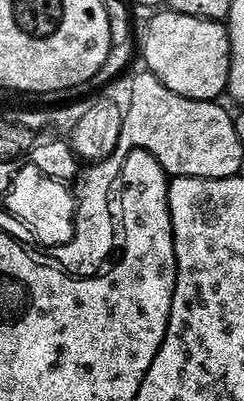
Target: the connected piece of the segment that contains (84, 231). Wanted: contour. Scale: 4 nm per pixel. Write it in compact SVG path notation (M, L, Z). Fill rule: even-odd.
M109 154L106 158L91 163L90 178L84 184L84 196L90 200L94 198L94 208L82 208L80 219L75 221L74 233L66 244L51 247L51 259L67 274L72 276L90 277L97 275L103 268L102 264L111 254L114 246L114 234L116 235L116 222L108 204L108 194L115 187L121 172L122 162Z

